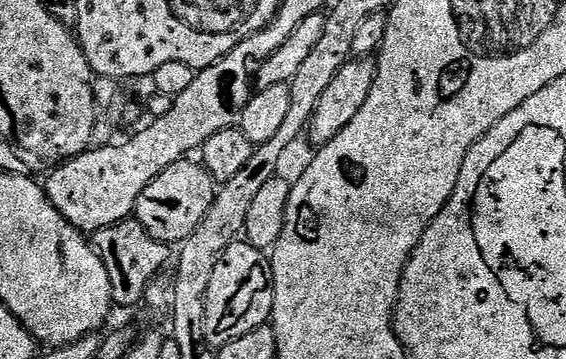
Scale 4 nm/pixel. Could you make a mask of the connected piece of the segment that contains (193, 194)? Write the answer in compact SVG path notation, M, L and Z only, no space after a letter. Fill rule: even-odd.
M190 158L178 160L172 166L168 166L168 170L164 170L164 174L156 177L138 199L136 209L138 223L161 244L181 245L182 241L187 240L192 234L192 230L200 226L214 201L216 181L201 163L193 164L192 160Z

